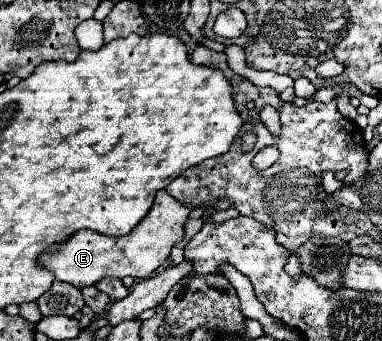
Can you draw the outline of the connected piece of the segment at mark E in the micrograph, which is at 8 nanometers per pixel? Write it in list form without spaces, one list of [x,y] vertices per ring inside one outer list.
[[[158,191],[152,209],[148,215],[126,235],[126,249],[118,247],[118,239],[106,237],[102,233],[84,229],[68,237],[64,243],[58,243],[56,249],[50,247],[38,257],[38,265],[50,271],[58,281],[72,283],[82,289],[86,285],[96,285],[104,277],[134,277],[148,279],[158,267],[162,267],[170,255],[174,243],[184,237],[184,221],[188,219],[188,209],[178,203],[168,191]]]

